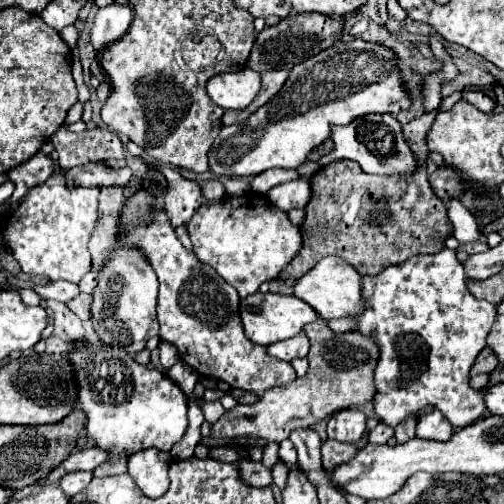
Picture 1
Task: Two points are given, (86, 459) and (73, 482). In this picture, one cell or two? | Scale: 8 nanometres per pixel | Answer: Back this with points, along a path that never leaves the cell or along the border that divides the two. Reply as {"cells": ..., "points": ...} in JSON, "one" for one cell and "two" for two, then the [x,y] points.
{"cells":"two","points":[[58,484],[60,482],[60,479],[64,477],[64,475],[67,475],[72,471],[92,472]]}

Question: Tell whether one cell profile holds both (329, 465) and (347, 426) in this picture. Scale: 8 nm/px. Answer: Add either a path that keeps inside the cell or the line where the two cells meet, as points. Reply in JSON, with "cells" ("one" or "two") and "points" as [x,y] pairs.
{"cells":"two","points":[[328,439],[334,441],[341,441],[342,443],[347,444],[354,444],[357,443],[365,434],[367,434]]}

